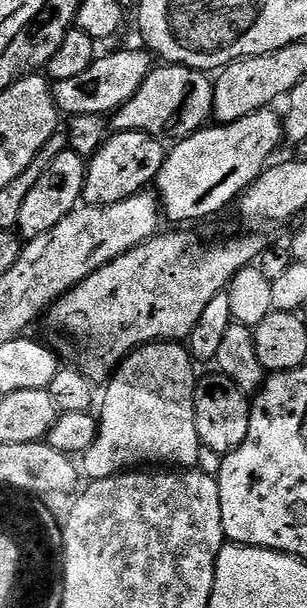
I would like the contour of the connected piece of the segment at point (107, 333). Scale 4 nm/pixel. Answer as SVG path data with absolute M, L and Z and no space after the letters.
M159 233L146 243L141 243L139 247L133 247L119 259L113 259L63 295L49 308L50 327L70 339L86 339L85 374L94 381L102 378L105 380L106 367L113 368L131 351L147 343L189 340L192 329L196 329L196 321L200 321L200 313L204 313L208 301L223 294L238 272L245 271L258 261L254 259L261 257L265 247L264 236L242 235L239 239L226 239L223 243L214 243L205 251L190 235Z

